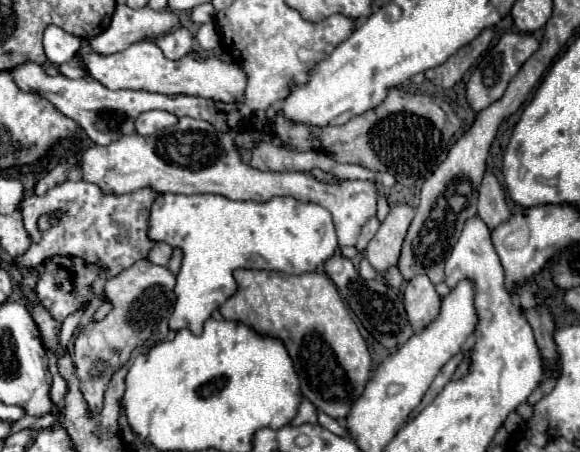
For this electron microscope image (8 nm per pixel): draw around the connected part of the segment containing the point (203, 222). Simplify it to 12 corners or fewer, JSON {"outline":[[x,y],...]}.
{"outline":[[162,194],[152,240],[184,252],[170,330],[202,332],[234,270],[316,272],[318,204]]}

